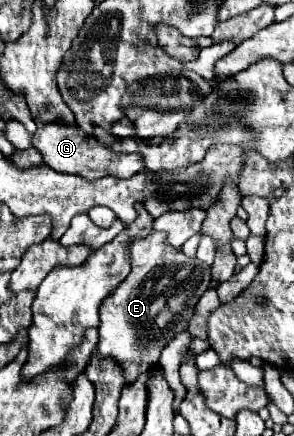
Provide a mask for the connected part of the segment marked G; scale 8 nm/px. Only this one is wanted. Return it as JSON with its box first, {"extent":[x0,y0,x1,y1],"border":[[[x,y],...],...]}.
{"extent":[33,122,143,180],"border":[[[59,122],[45,124],[45,126],[37,128],[37,132],[33,136],[33,146],[39,148],[39,152],[43,152],[43,158],[47,160],[47,164],[53,170],[65,172],[65,174],[77,174],[87,180],[103,178],[105,174],[113,174],[119,178],[131,178],[135,172],[139,172],[143,168],[143,160],[139,160],[139,156],[135,156],[135,154],[111,156],[111,152],[107,152],[105,144],[99,144],[95,138],[87,136],[79,126],[65,126]]]}

